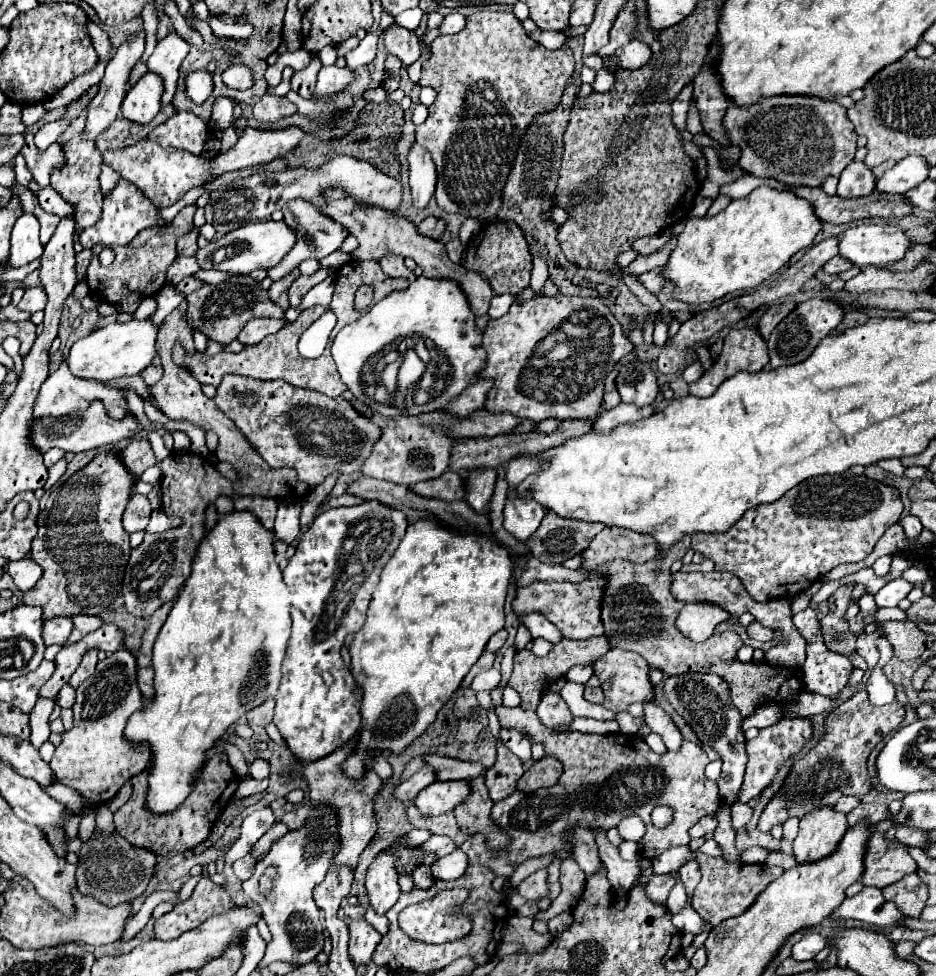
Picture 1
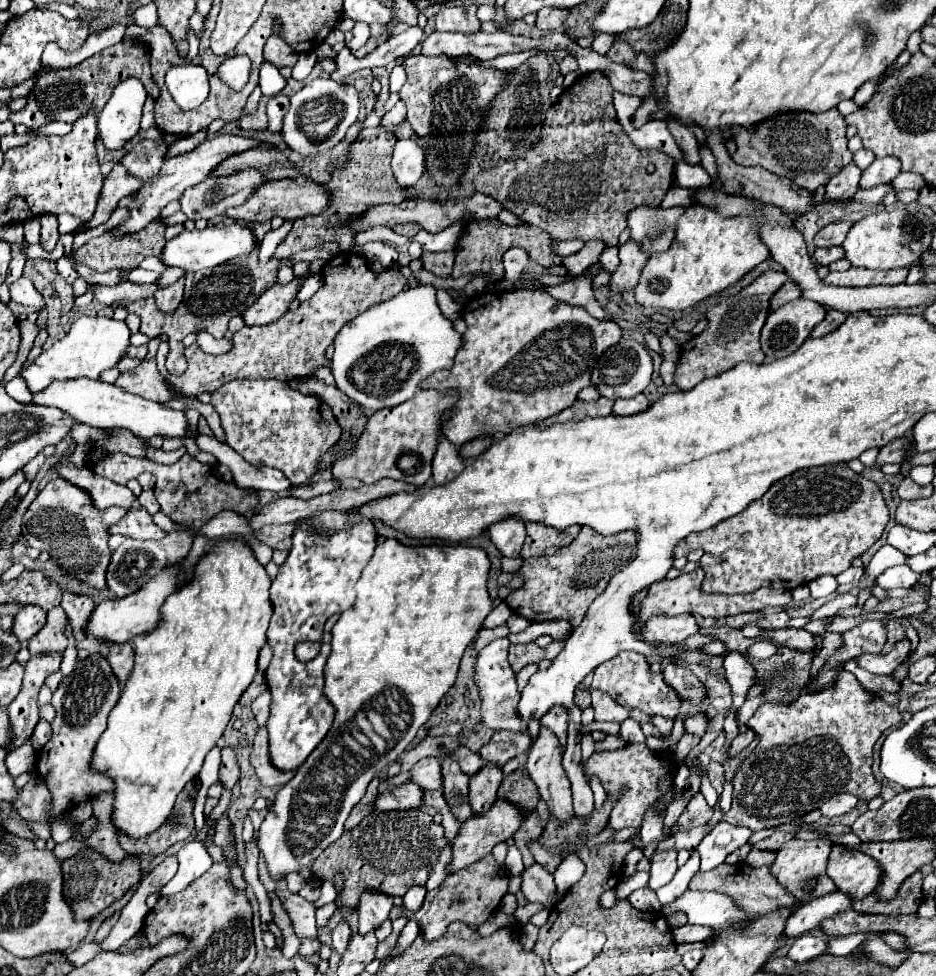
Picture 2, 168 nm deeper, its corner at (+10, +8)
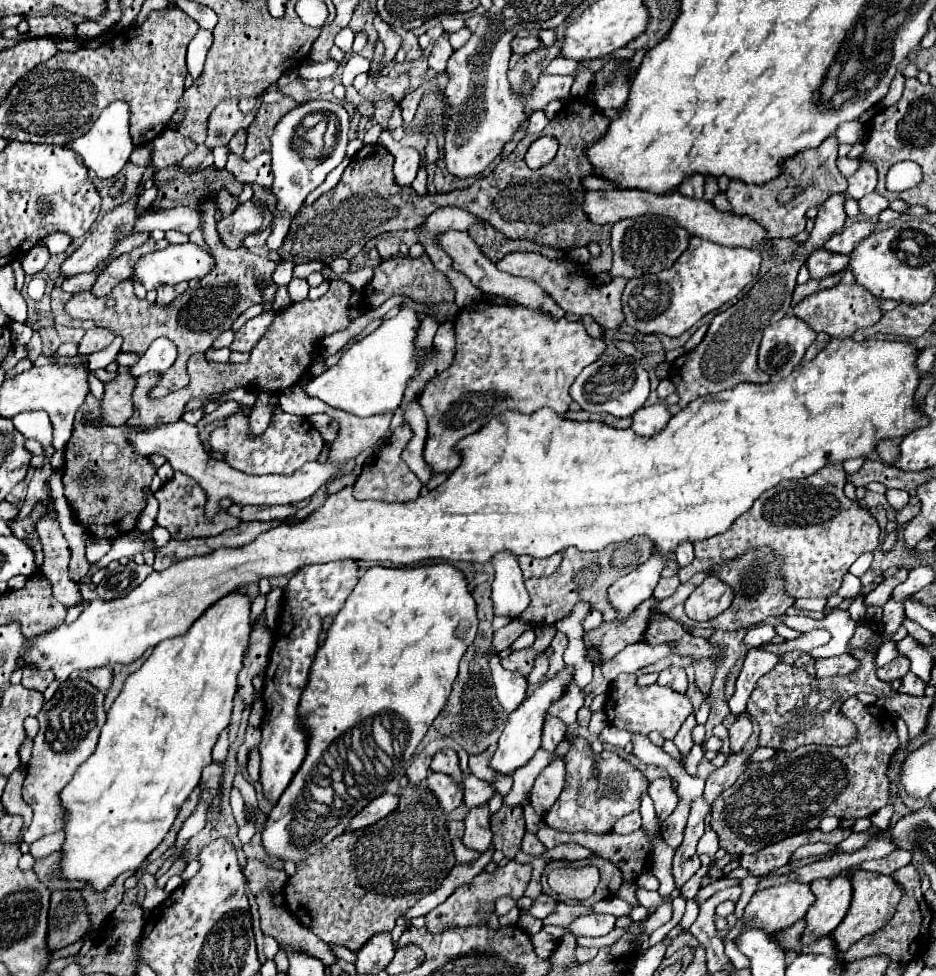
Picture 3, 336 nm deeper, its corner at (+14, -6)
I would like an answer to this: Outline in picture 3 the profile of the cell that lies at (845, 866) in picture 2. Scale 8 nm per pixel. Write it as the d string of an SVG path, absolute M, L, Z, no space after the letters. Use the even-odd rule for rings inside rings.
M847 876L833 880L813 880L811 890L815 902L805 914L805 926L809 926L809 930L805 930L805 942L815 942L821 938L821 934L833 932L845 918L845 910L849 910L853 896L853 888Z

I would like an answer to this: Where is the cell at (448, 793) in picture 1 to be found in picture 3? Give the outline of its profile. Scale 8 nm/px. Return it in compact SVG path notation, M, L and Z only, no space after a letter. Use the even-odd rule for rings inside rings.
M381 794L379 798L375 798L373 802L369 802L355 818L353 822L349 824L351 830L359 830L359 828L365 828L381 818L385 818L387 814L391 814L395 808L397 808L397 802L399 798L395 794Z

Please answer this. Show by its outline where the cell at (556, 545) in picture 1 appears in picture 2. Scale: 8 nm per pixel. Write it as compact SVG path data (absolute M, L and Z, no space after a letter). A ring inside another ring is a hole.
M527 524L527 538L521 550L523 558L531 556L551 556L561 546L567 546L577 534L581 526L557 530L557 528L545 528L545 524Z

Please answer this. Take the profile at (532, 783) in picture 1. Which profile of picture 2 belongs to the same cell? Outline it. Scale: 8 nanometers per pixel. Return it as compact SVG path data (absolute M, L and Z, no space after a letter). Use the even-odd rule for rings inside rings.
M515 770L513 774L503 778L503 784L499 788L499 796L525 808L527 812L533 812L539 798L541 798L535 786L537 784L533 784L533 780L531 780L531 776L527 776L527 772Z

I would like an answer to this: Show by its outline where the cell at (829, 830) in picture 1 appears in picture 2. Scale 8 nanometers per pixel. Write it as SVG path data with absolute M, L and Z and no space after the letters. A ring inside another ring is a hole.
M793 838L783 844L777 854L777 860L771 864L771 872L777 880L793 894L793 896L807 896L803 890L809 878L817 878L817 886L823 892L831 892L833 880L825 876L827 860L831 852L829 838L815 838L815 840L799 840Z

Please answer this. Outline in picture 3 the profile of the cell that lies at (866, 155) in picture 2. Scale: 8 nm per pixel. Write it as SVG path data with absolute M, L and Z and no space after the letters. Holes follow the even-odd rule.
M839 158L839 160L837 160L837 168L839 168L839 172L841 172L845 178L849 178L849 176L859 168L859 160Z

